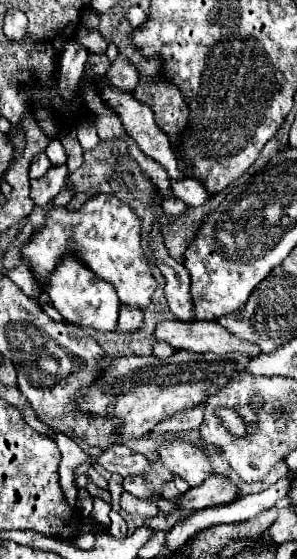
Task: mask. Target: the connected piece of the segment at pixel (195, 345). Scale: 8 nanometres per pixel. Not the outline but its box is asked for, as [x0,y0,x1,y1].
[155,321,261,357]

